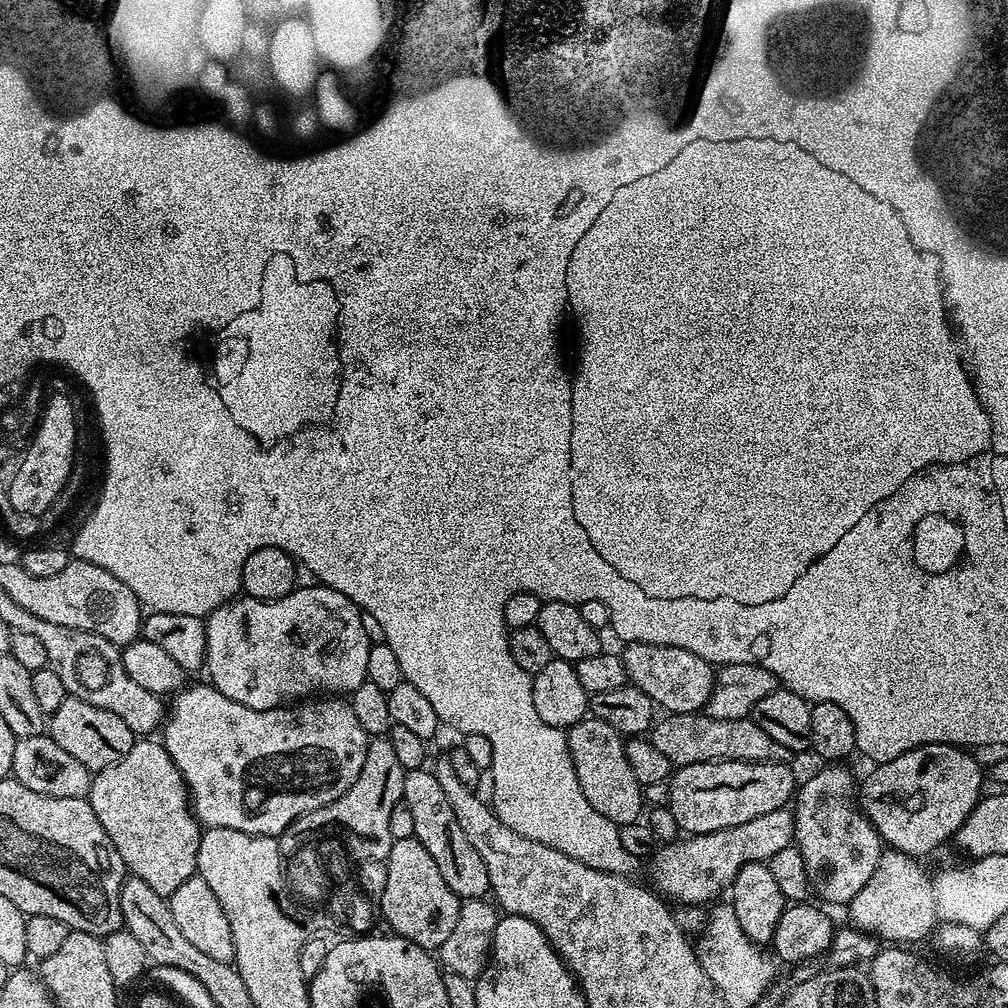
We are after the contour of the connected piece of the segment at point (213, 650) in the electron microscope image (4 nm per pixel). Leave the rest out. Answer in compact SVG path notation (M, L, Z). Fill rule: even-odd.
M323 586L296 588L289 596L277 600L237 598L223 604L206 617L207 679L226 698L234 698L234 702L254 710L282 708L321 694L351 694L368 679L366 658L370 641L360 613L350 598Z

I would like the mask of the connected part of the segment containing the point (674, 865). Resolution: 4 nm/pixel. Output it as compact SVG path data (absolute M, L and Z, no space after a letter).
M785 806L770 810L770 814L761 814L750 822L742 822L742 826L730 826L726 830L701 836L677 838L672 843L657 847L652 853L652 865L648 868L652 875L651 887L669 901L681 900L679 903L684 906L704 906L700 904L707 900L715 901L719 892L727 893L731 889L742 866L767 862L771 856L778 854L778 850L790 847L795 835L793 809Z

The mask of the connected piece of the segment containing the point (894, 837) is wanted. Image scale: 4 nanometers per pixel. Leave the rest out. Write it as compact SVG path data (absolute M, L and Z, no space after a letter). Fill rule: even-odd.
M923 744L906 754L898 754L885 764L875 765L858 788L858 803L864 817L876 827L881 841L887 847L897 848L907 856L924 858L939 844L953 839L959 827L982 799L980 792L980 764L971 751L954 744Z

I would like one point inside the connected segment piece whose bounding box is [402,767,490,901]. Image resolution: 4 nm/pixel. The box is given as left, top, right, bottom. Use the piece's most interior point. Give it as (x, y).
(462, 868)

